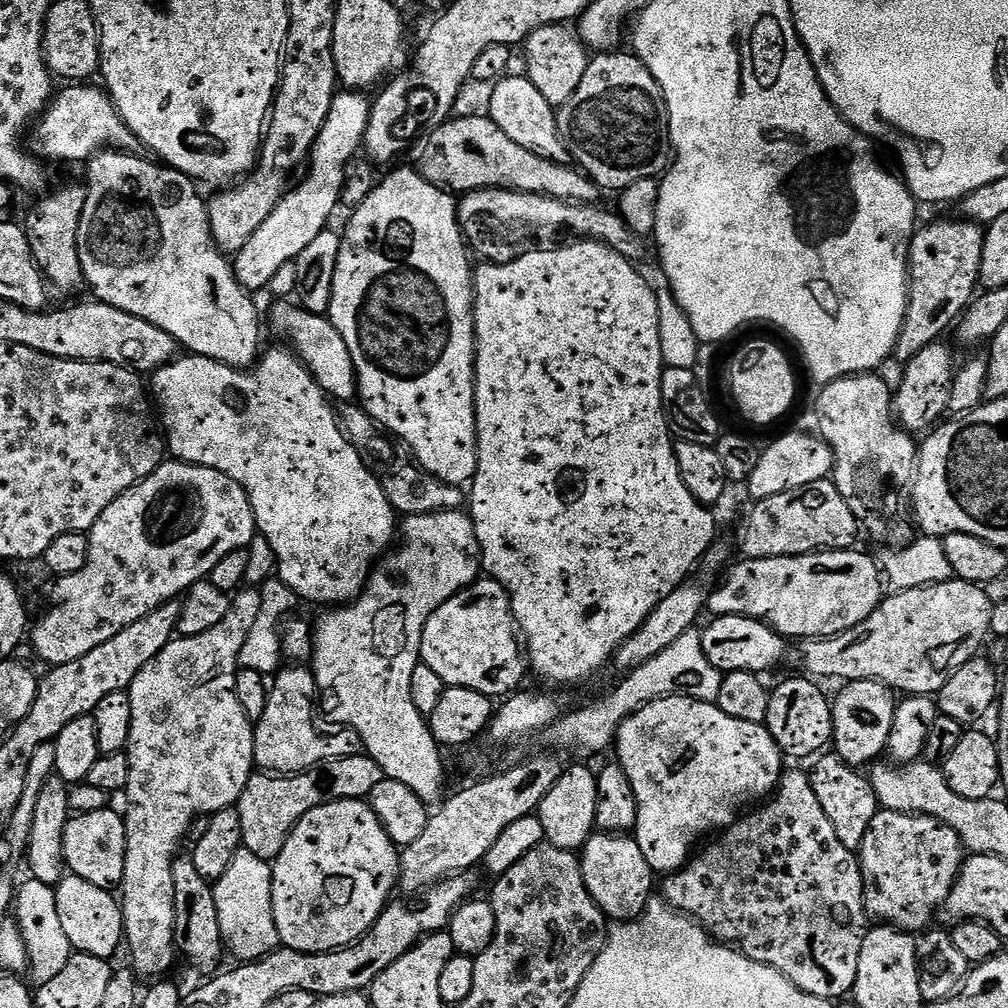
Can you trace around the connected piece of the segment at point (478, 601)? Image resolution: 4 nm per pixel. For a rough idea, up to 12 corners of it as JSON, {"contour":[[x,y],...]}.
{"contour":[[481,578],[438,606],[420,658],[449,688],[523,685],[508,591]]}

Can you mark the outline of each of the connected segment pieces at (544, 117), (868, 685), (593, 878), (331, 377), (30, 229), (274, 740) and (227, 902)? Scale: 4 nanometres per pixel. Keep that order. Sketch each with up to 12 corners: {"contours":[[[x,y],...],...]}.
{"contours":[[[527,75],[497,80],[486,112],[502,134],[555,164],[570,153],[557,109]],[[873,680],[832,700],[835,755],[860,770],[885,755],[898,700]],[[593,834],[580,865],[609,921],[637,920],[652,867],[631,835]],[[276,302],[272,328],[289,340],[336,402],[357,399],[354,362],[327,315]],[[64,184],[29,214],[32,257],[55,291],[86,284],[88,189]],[[275,673],[254,724],[255,767],[299,774],[359,756],[362,738],[312,725],[316,675]],[[240,851],[212,884],[236,962],[281,947],[272,865]]]}

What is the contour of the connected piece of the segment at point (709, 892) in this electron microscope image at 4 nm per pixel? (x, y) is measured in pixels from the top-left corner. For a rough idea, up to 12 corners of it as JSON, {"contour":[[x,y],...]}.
{"contour":[[785,771],[663,899],[798,990],[847,997],[857,853]]}

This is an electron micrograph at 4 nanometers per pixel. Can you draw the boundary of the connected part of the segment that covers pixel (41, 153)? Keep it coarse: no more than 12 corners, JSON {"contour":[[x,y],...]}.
{"contour":[[107,91],[53,95],[31,151],[68,164],[105,150],[144,156]]}

